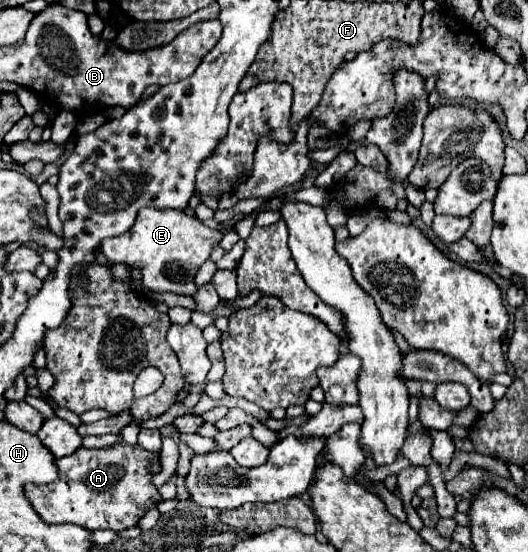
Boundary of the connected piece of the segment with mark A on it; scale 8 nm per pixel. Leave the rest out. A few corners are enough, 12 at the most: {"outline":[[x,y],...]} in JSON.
{"outline":[[118,441],[26,485],[46,523],[134,527],[160,503],[158,451]]}

